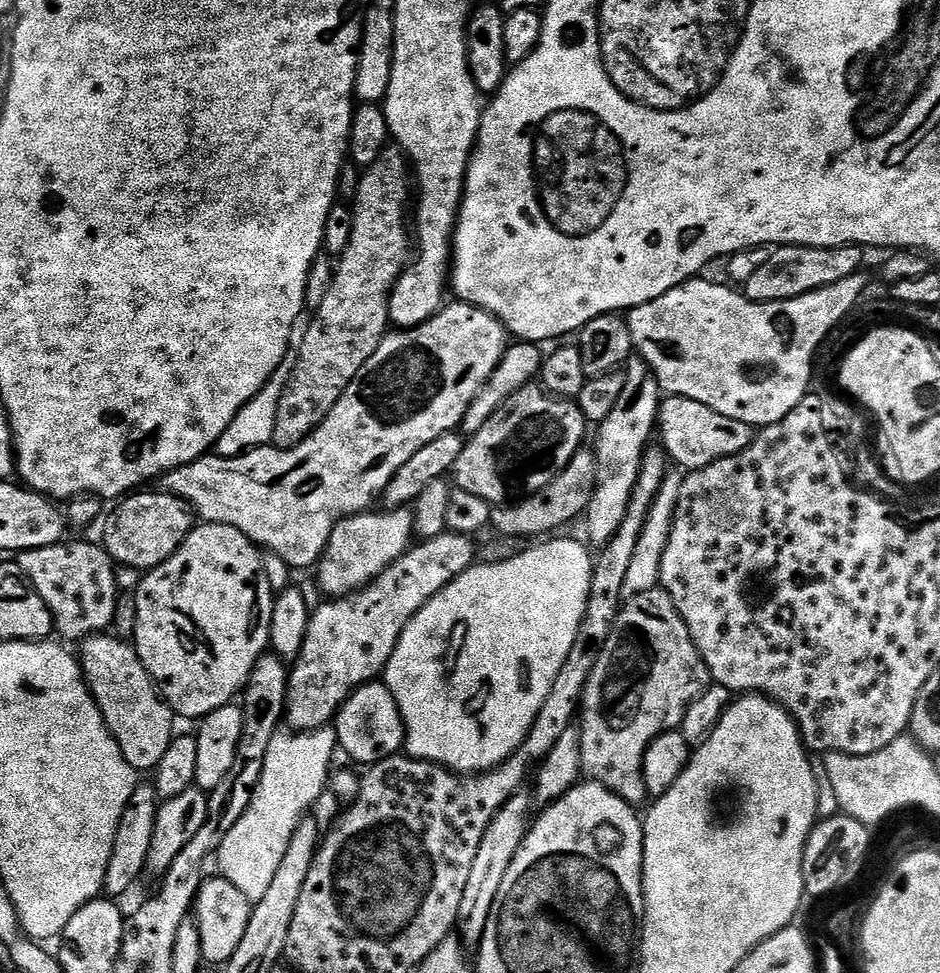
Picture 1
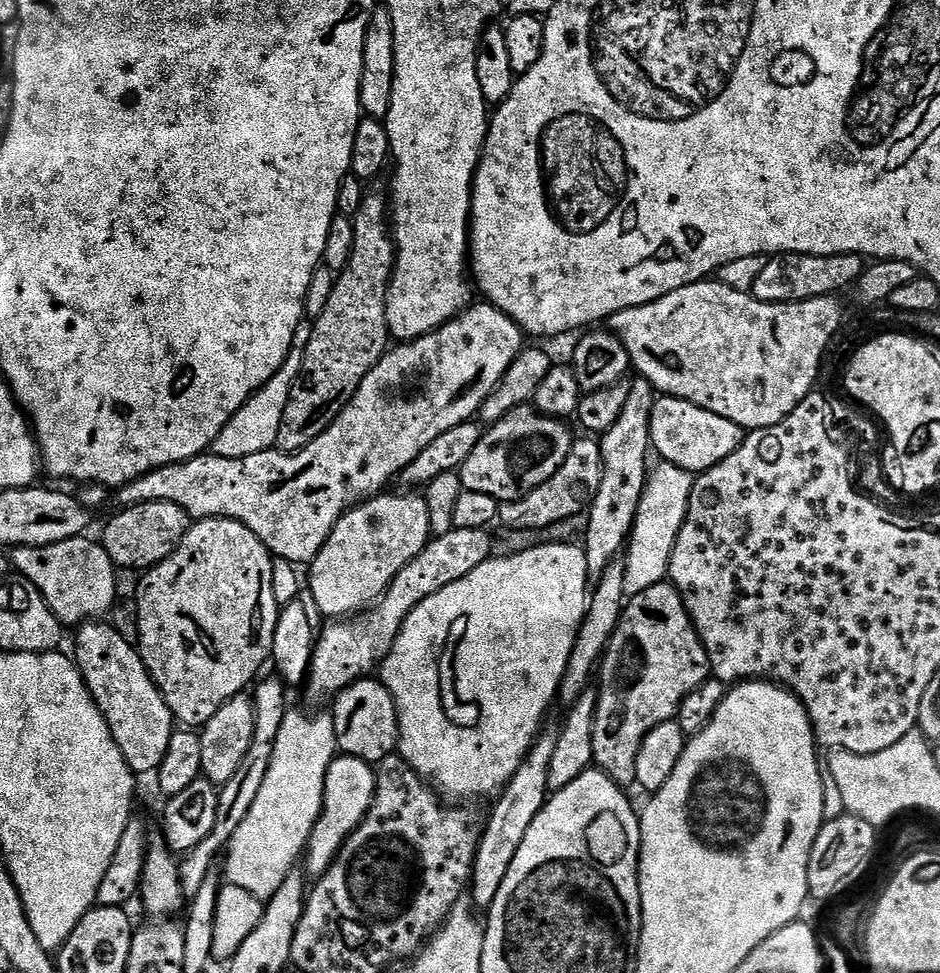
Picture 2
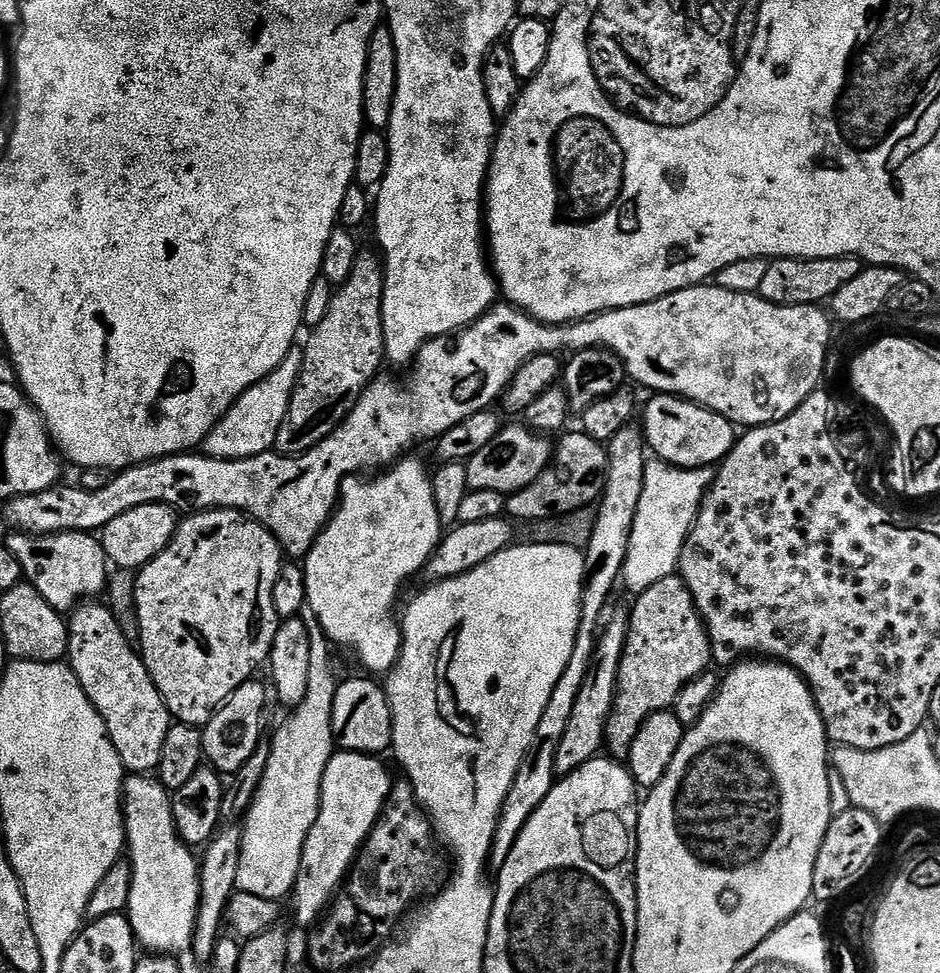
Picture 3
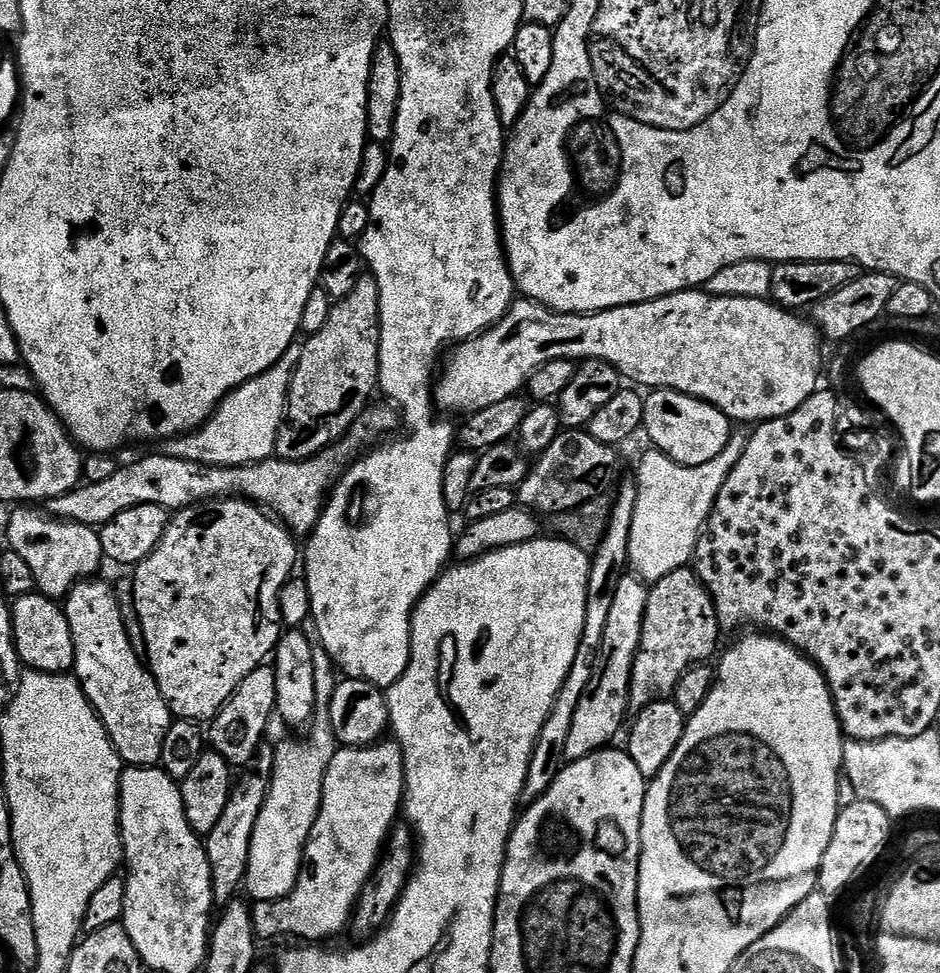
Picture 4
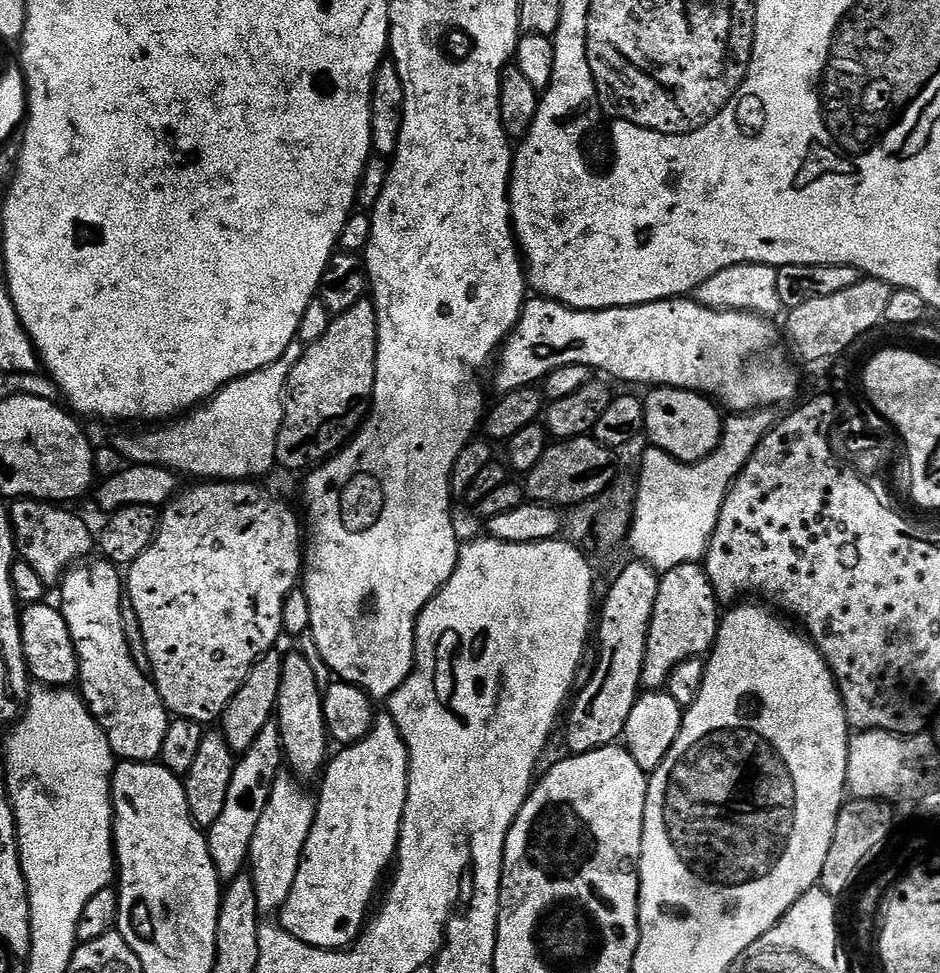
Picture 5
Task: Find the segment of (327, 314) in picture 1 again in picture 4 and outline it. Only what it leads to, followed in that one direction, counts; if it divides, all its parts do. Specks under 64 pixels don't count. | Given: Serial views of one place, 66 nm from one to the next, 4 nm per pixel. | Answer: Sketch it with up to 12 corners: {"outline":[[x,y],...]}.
{"outline":[[376,279],[302,344],[275,455],[308,460],[380,378]]}

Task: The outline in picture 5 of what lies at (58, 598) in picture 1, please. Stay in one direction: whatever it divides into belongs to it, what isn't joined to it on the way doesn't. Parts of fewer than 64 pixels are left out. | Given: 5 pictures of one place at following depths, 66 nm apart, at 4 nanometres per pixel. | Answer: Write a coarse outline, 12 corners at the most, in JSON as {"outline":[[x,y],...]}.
{"outline":[[56,502],[10,508],[19,559],[45,586],[91,557],[94,532]]}

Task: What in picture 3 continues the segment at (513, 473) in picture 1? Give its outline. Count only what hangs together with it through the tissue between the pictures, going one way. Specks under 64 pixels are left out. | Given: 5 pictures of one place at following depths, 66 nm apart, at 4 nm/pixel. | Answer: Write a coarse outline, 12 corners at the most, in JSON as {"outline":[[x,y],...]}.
{"outline":[[509,423],[466,461],[468,487],[511,494],[554,455],[547,435]]}

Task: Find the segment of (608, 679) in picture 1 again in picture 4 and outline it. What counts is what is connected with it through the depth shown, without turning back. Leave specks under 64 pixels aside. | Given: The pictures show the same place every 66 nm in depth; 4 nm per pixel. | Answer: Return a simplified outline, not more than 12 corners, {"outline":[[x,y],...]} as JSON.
{"outline":[[691,567],[655,581],[628,702],[675,692],[722,629]]}

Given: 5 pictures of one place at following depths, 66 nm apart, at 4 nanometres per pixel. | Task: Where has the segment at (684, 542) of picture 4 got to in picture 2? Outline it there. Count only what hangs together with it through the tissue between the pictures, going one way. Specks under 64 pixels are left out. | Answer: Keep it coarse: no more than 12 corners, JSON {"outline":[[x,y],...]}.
{"outline":[[693,473],[644,484],[623,557],[629,597],[669,579]]}

